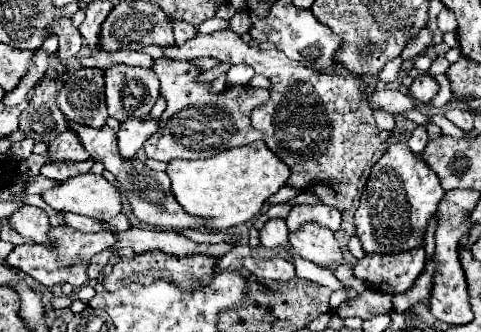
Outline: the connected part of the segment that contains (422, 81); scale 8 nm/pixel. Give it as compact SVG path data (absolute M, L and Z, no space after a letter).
M428 73L418 75L410 85L410 93L416 101L430 101L438 93L438 89L440 89L438 81L434 79L434 75L428 75Z

